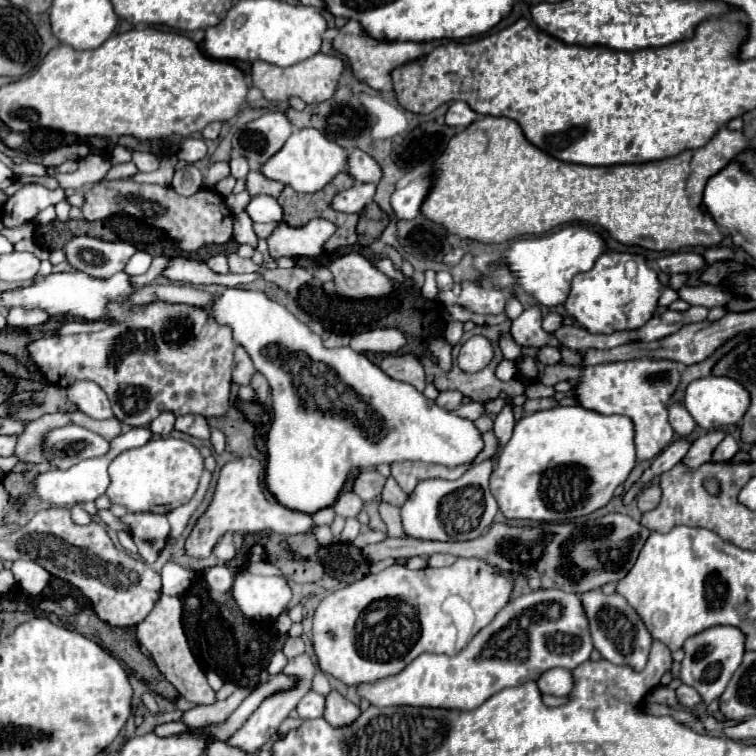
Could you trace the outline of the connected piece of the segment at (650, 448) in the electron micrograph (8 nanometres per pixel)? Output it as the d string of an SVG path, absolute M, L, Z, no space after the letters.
M631 359L617 363L601 363L585 367L583 375L573 383L573 399L577 405L601 415L625 415L633 421L635 431L635 465L659 455L673 439L667 407L681 383L681 373L675 361L665 359Z

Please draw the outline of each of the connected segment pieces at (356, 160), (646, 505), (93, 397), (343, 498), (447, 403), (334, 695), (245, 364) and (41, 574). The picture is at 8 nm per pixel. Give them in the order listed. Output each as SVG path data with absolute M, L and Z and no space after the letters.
M361 149L347 153L347 171L357 183L377 183L381 179L381 167Z
M649 485L639 493L637 505L639 505L641 511L651 511L659 505L659 499L661 499L661 487L659 485Z
M89 381L73 383L71 387L67 387L67 393L69 393L69 399L85 415L89 415L93 419L111 419L111 417L115 417L105 391L97 383L89 383Z
M343 491L339 495L339 499L335 501L335 505L333 505L335 513L345 517L345 519L347 517L355 517L361 511L361 507L363 507L363 501L353 491Z
M441 391L435 399L435 405L443 407L443 409L457 409L457 407L461 407L461 399L463 399L463 395L459 391Z
M335 689L329 691L329 695L325 697L325 713L323 717L333 725L333 727L341 727L351 723L355 717L359 715L359 707L349 703L341 693L337 693Z
M237 347L235 351L235 369L233 369L233 381L239 385L249 385L251 377L255 375L255 367L249 359L249 355L245 353L243 347Z
M21 559L13 563L11 573L13 573L17 585L23 589L23 593L29 595L29 597L37 597L45 589L45 585L51 581L51 577L53 577L39 563L35 563L35 561L21 561Z

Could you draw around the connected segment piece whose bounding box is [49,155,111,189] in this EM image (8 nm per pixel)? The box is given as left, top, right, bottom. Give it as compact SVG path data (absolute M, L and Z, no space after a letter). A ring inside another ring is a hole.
M87 155L85 159L79 161L79 169L75 173L55 173L53 169L49 169L49 175L53 175L59 185L63 189L81 189L85 185L93 185L93 183L99 183L107 171L111 169L111 163L107 159L103 159L101 155Z

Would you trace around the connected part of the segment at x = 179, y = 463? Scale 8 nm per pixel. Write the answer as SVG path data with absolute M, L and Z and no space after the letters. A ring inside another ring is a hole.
M155 437L147 445L123 451L117 459L113 459L109 465L111 485L107 489L107 497L111 503L127 507L129 513L171 511L193 497L203 469L203 457L195 445L183 439Z

